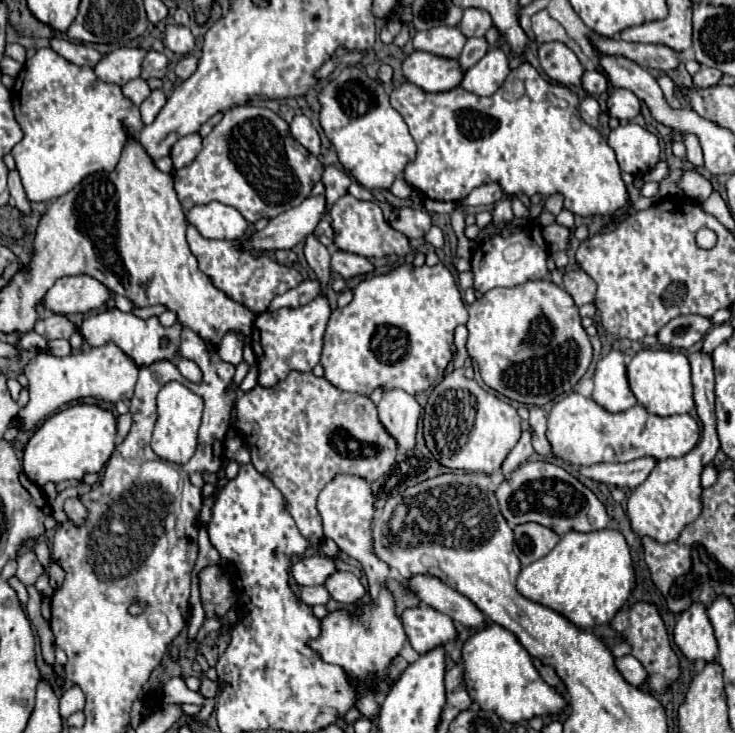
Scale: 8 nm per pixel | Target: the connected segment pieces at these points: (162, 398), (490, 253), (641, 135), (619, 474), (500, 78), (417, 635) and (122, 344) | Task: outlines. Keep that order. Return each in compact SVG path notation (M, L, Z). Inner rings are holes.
M169 382L159 394L157 394L157 430L155 430L155 444L153 450L159 458L175 462L175 464L185 464L191 460L191 456L197 450L197 434L199 434L199 424L201 424L201 414L203 414L203 400L193 394L189 388L185 388L179 382Z
M527 224L519 234L513 234L509 238L495 236L493 240L479 244L473 252L471 272L475 278L475 290L489 292L495 286L517 286L529 280L541 280L549 272L545 258L547 258L547 244L541 236L539 224Z
M627 122L619 128L611 130L609 146L617 154L617 162L623 172L633 176L647 174L659 162L659 140L649 130L641 128L639 124Z
M637 458L623 464L591 464L579 466L579 472L595 482L603 482L607 486L617 488L637 488L641 482L647 480L655 466L653 458Z
M501 48L489 50L461 80L461 88L477 96L491 96L505 82L509 74L509 60Z
M425 604L417 608L407 608L401 614L401 620L403 620L411 646L419 654L427 654L429 650L437 646L457 640L459 636L453 620L447 618L447 614L441 614L439 610Z
M109 308L109 310L105 310L105 312L95 314L95 316L83 318L83 324L79 326L79 332L83 334L83 338L87 340L87 344L89 344L91 348L99 348L99 346L105 346L105 344L109 344L109 342L117 344L139 368L141 368L141 366L149 366L149 364L153 364L153 362L157 362L157 360L173 360L173 362L179 366L181 374L183 374L187 380L199 382L199 378L201 378L199 368L197 368L193 362L183 362L183 360L179 360L179 354L177 354L177 350L179 350L179 332L181 332L181 326L179 326L179 324L173 324L173 326L169 326L169 328L163 328L157 318L141 320L141 318L133 316L133 314L125 314L125 312L117 310L117 308ZM163 340L167 340L169 344L163 346L163 344L161 344Z

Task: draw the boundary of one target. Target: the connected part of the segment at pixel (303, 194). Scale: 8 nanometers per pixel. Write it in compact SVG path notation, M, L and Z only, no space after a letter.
M235 106L227 110L221 122L203 138L203 148L193 160L193 164L175 172L173 180L175 192L185 210L195 204L207 204L217 200L221 204L237 208L247 222L255 224L259 216L277 216L287 208L299 206L311 194L313 184L321 180L321 172L323 164L291 136L289 124L281 116L277 116L269 108Z

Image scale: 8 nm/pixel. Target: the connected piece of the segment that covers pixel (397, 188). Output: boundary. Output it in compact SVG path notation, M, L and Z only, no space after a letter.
M399 176L399 178L393 182L391 192L393 192L397 198L409 198L409 194L411 194L411 186L405 182L403 176Z

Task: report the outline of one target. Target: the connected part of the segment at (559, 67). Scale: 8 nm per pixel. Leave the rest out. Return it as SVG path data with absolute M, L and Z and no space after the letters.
M547 42L539 48L539 62L543 72L565 86L581 86L581 78L585 68L577 60L577 56L561 42Z

